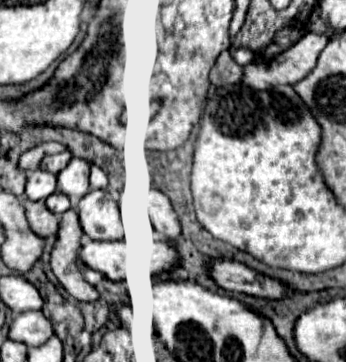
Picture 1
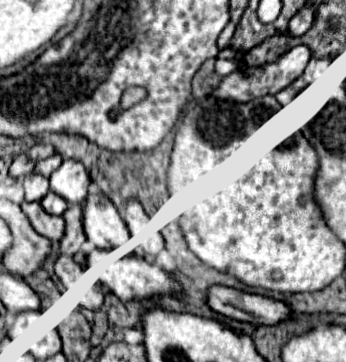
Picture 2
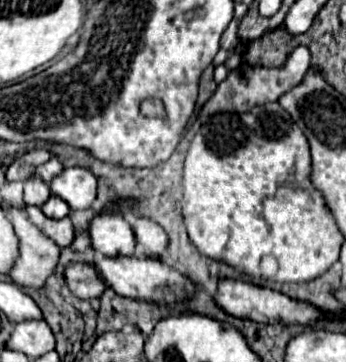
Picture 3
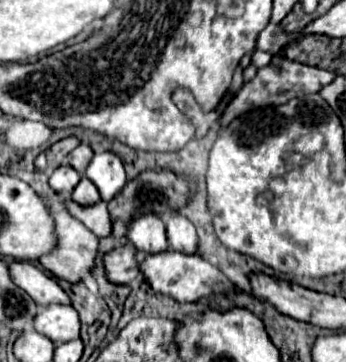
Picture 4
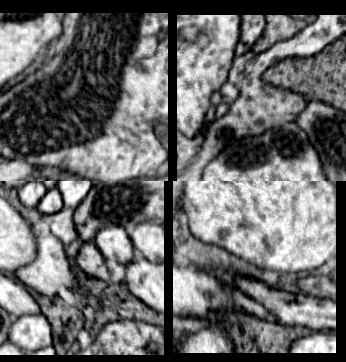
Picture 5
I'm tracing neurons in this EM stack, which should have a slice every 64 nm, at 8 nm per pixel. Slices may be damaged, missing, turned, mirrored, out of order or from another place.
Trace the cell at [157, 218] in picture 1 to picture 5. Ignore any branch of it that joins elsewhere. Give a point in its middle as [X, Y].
[148, 239]

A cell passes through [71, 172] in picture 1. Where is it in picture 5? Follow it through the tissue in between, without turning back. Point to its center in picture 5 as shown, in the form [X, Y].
[76, 185]

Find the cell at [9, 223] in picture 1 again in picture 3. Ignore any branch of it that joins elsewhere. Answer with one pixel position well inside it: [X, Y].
[39, 257]

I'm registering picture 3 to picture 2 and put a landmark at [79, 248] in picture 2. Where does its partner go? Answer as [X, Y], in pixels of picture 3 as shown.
[80, 252]

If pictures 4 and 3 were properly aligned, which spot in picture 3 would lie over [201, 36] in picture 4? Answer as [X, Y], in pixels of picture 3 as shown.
[167, 46]

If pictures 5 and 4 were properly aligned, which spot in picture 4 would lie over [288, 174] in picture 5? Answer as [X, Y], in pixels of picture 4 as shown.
[310, 144]

